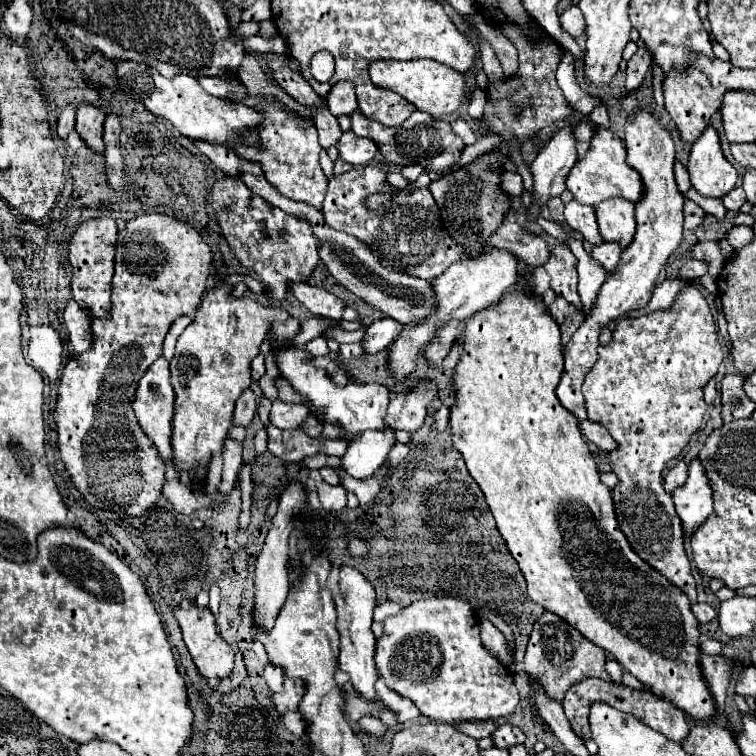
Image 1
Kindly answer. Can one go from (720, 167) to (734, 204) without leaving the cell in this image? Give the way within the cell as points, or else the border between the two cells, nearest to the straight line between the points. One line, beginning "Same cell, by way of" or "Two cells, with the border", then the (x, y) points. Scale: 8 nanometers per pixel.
Two cells, with the border (722, 199), (724, 196), (726, 196), (726, 194), (730, 193), (730, 190), (733, 190), (736, 186)

